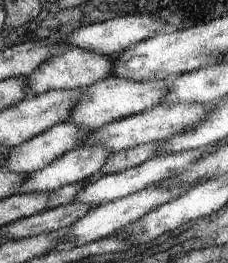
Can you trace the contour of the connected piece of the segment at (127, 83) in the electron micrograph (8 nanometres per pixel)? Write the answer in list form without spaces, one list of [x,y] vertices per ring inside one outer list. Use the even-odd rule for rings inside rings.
[[[108,76],[88,86],[79,103],[66,122],[80,124],[82,127],[101,128],[109,123],[121,120],[153,107],[165,101],[170,89],[171,79],[137,82],[122,76]]]

